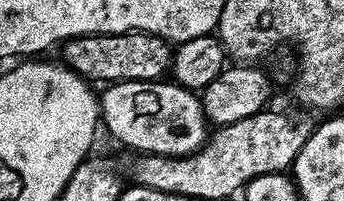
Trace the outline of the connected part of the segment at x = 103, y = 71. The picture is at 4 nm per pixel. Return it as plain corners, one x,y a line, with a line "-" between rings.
82,34
62,43
62,61
92,84
113,82
154,82
170,71
172,43
156,34

